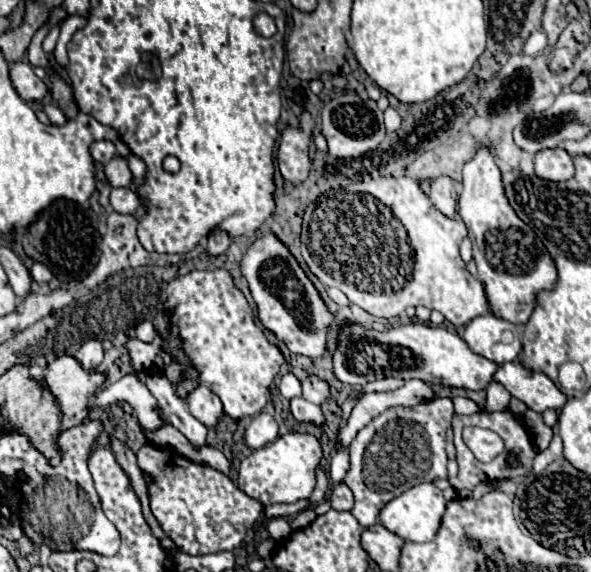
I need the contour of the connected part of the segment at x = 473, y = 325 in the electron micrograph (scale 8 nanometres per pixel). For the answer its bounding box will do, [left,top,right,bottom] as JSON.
[463,314,521,362]

